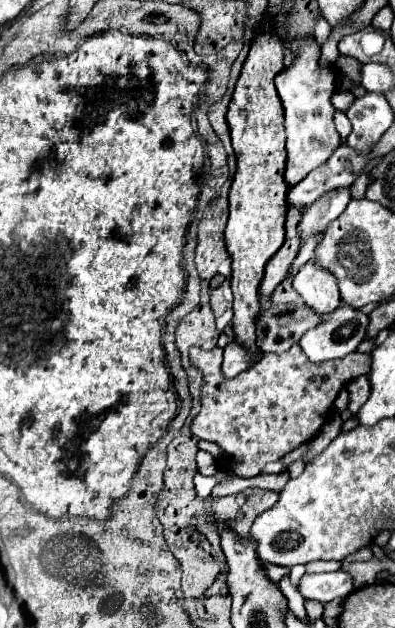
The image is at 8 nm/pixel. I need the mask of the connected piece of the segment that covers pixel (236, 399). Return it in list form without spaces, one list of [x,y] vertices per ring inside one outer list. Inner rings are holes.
[[[292,345],[286,353],[270,353],[264,355],[254,367],[248,371],[236,375],[234,379],[224,379],[221,371],[221,360],[223,360],[224,349],[215,347],[211,351],[202,351],[198,347],[190,349],[190,363],[198,371],[202,371],[202,409],[192,419],[190,429],[196,437],[212,441],[220,447],[220,465],[230,467],[234,475],[238,477],[256,477],[262,473],[264,465],[270,461],[282,459],[292,449],[300,447],[302,443],[308,443],[318,435],[322,429],[334,399],[346,383],[352,379],[366,375],[370,371],[370,355],[368,353],[350,353],[344,359],[334,359],[326,363],[310,363],[306,355],[302,355],[298,345]]]

